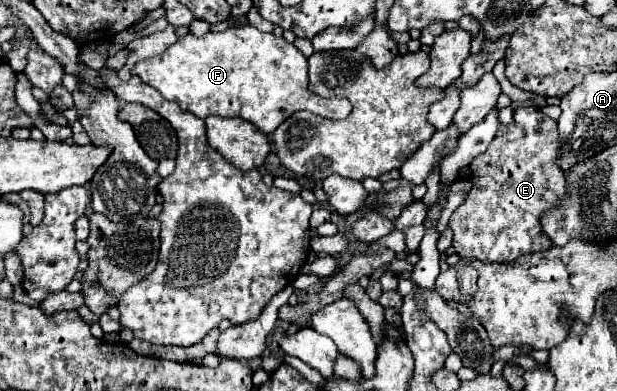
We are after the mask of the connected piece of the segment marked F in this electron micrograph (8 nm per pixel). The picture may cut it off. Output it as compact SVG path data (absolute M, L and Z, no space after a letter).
M240 24L224 32L208 32L204 36L188 34L184 38L178 38L160 56L136 62L132 74L140 76L144 84L156 88L166 100L176 102L182 110L192 112L198 118L206 118L212 114L238 116L258 126L264 134L274 132L296 110L308 110L330 120L340 120L350 114L348 98L322 98L308 90L308 62L306 56L292 42L286 42L284 38L268 32L260 32L252 24Z

